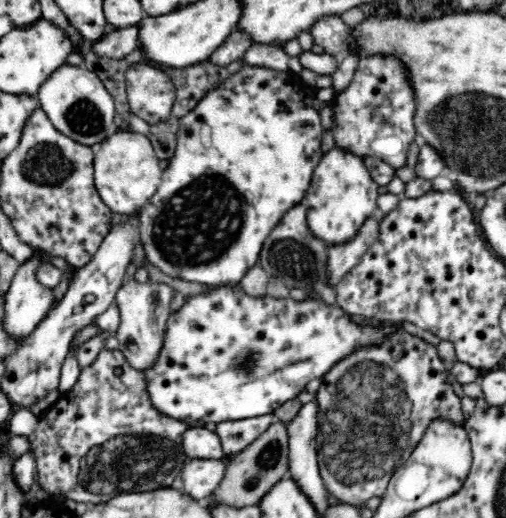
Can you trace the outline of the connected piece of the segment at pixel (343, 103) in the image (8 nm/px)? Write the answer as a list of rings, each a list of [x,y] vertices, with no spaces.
[[[393,54],[361,56],[351,83],[333,99],[332,131],[336,145],[355,155],[381,159],[395,171],[406,164],[409,147],[414,142],[413,139],[417,133],[414,122],[417,98],[415,98],[413,83],[410,82],[408,74],[407,64],[401,62],[401,58],[397,58],[397,54],[395,56]]]

